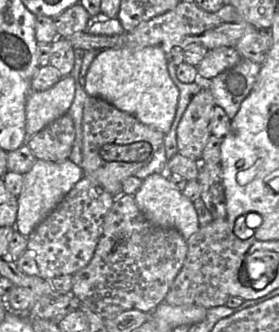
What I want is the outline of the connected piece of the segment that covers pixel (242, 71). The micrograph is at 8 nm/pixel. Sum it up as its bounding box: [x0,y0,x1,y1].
[194,59,261,120]

